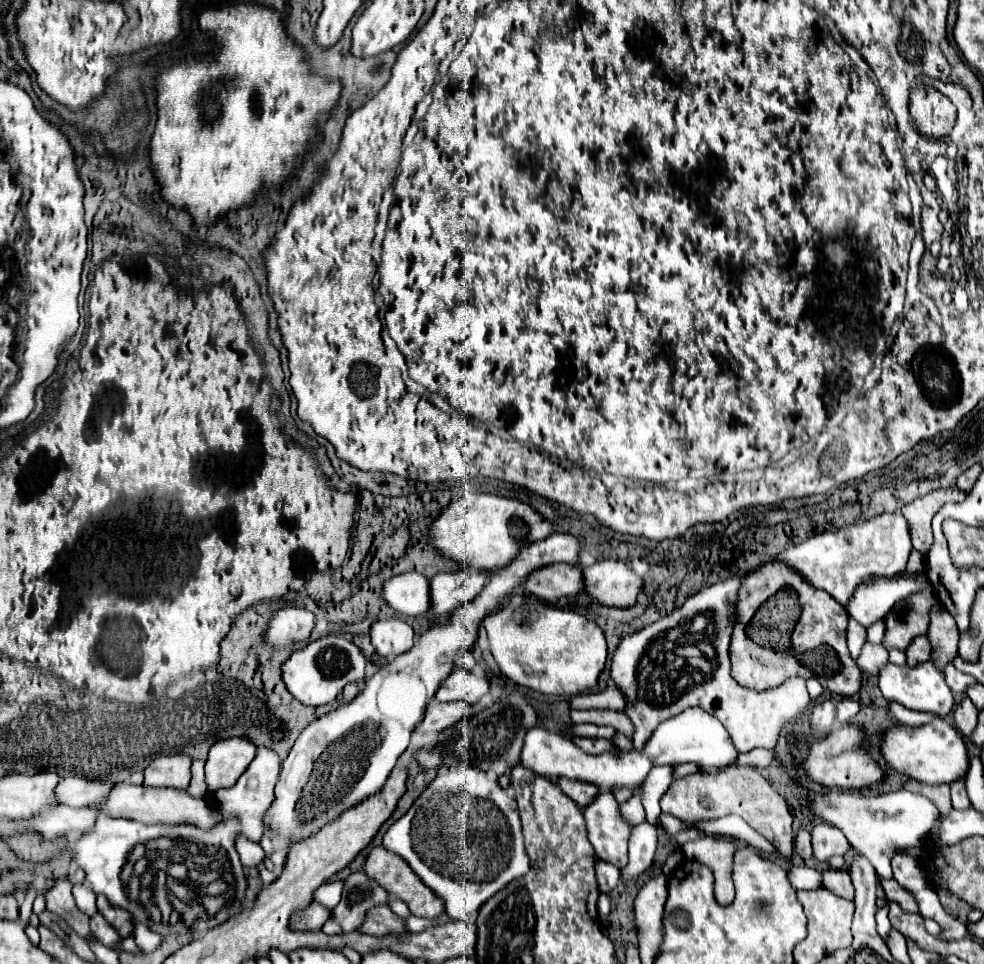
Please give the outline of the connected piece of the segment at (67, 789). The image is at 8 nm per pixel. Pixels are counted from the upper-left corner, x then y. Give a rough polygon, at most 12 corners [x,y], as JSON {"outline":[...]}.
{"outline":[[64,778],[60,802],[74,808],[100,808],[114,782]]}

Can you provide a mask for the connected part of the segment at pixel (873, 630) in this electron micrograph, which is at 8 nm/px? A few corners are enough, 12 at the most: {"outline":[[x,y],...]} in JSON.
{"outline":[[884,620],[866,626],[866,642],[880,644]]}

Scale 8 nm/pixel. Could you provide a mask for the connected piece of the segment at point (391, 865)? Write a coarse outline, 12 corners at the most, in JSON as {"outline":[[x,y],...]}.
{"outline":[[384,846],[364,872],[404,900],[414,916],[436,918],[444,900]]}

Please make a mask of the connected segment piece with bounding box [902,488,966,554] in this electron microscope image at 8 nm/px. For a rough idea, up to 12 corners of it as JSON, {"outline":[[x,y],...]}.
{"outline":[[958,488],[934,490],[902,504],[912,546],[932,546],[930,522],[946,502],[962,502]]}

